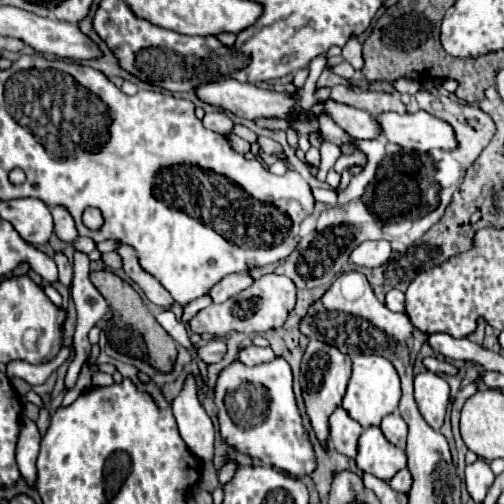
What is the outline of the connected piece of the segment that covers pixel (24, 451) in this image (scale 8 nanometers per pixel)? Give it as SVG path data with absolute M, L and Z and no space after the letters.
M23 416L23 424L21 424L21 434L19 434L19 444L17 444L17 466L19 472L23 476L23 480L27 482L29 488L37 486L37 456L39 456L39 442L41 436L37 432L37 426L33 420Z

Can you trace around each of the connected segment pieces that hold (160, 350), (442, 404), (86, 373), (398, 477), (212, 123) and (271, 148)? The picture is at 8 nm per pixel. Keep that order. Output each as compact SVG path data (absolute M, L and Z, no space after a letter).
M91 272L91 282L95 288L103 294L103 298L113 308L113 318L107 322L107 340L109 346L125 356L141 358L143 362L151 364L155 370L169 374L173 370L173 364L177 360L177 344L175 340L159 326L155 316L149 312L149 308L143 304L141 296L119 276L113 272Z
M421 372L415 376L415 400L425 422L439 430L445 420L445 410L449 406L449 384L443 376L433 372Z
M89 360L83 364L83 368L81 368L81 372L79 372L79 378L77 378L77 384L65 394L65 398L63 398L63 406L69 406L69 404L73 404L85 390L89 390L91 388L91 366L89 366Z
M399 470L399 472L395 474L395 478L389 480L389 486L391 486L393 490L405 492L405 494L409 492L411 484L413 484L413 478L411 478L411 472L409 472L409 470Z
M209 112L209 114L205 114L203 124L205 124L205 128L209 128L213 132L219 132L219 134L227 134L233 128L233 122L225 112Z
M259 136L259 138L257 138L257 144L261 146L261 150L263 150L265 154L275 154L275 156L279 156L279 154L281 154L281 146L279 146L277 142L273 142L271 138Z

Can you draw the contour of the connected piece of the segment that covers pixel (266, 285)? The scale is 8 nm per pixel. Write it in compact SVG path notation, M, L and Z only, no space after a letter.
M265 274L257 278L245 292L229 298L223 304L211 304L197 312L191 318L191 332L197 334L211 334L211 336L225 336L231 330L253 334L253 332L267 332L273 328L281 328L289 318L289 312L295 308L297 288L293 280L279 274Z

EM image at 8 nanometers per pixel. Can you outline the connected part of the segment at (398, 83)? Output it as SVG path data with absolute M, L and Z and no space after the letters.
M400 78L399 80L395 80L395 82L391 82L391 84L393 84L393 88L395 88L398 93L413 95L421 89L421 84L410 78Z

